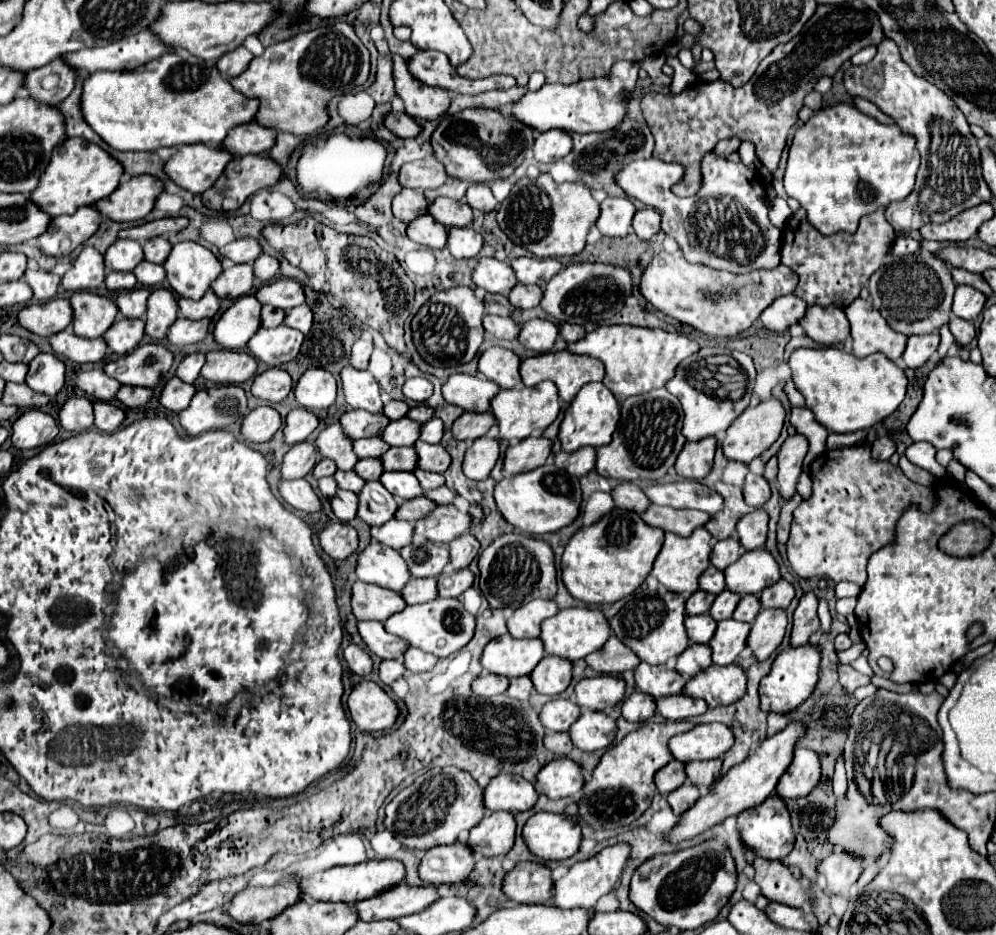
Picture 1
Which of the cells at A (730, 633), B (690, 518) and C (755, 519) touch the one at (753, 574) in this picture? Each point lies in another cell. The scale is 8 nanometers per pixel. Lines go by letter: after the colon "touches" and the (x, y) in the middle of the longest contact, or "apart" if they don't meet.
A: apart
B: apart
C: touches (753, 549)

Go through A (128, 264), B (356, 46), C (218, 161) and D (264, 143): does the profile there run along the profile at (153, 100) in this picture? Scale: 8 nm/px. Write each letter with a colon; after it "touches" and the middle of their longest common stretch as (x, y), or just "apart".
A: apart
B: touches (247, 97)
C: touches (198, 143)
D: touches (235, 127)

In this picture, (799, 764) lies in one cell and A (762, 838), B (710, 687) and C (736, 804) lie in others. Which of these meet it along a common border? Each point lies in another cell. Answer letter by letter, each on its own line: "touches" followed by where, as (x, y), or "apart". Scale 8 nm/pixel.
A: touches (780, 796)
B: apart
C: touches (786, 769)

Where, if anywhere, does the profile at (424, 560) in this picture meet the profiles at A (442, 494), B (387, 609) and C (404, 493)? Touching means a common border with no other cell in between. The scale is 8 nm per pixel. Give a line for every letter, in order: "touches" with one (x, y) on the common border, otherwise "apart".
A: apart
B: apart
C: apart

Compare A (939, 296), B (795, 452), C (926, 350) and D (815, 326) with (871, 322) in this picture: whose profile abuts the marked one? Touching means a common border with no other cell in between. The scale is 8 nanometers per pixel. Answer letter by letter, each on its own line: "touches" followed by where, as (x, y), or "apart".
A: touches (885, 319)
B: apart
C: touches (905, 348)
D: touches (848, 324)

